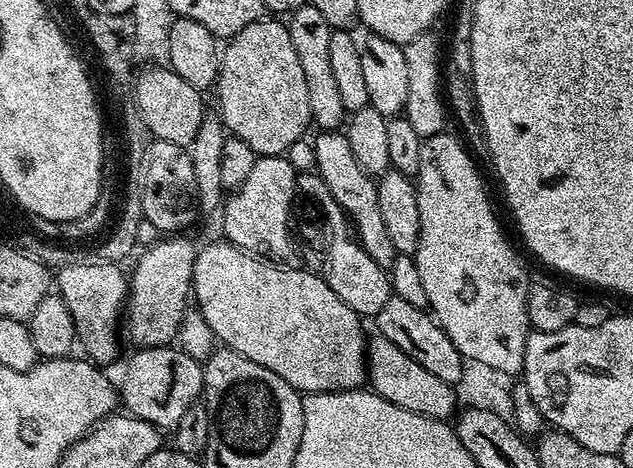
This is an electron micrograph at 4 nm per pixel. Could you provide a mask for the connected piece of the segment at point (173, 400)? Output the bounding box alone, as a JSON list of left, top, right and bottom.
[121,346,203,429]

